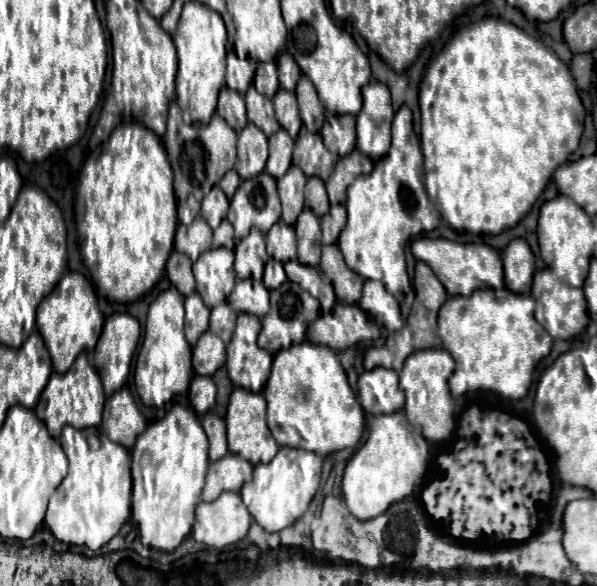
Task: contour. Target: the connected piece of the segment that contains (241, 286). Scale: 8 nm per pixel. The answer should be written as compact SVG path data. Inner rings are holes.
M238 279L234 291L228 297L228 305L238 313L252 313L256 317L264 317L268 313L268 289L262 281Z

